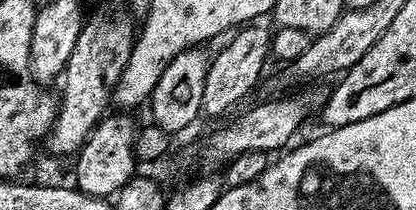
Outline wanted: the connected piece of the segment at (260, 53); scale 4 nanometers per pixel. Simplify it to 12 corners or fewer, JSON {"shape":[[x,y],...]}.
{"shape":[[246,24],[206,67],[202,114],[241,107],[271,57],[271,27]]}

